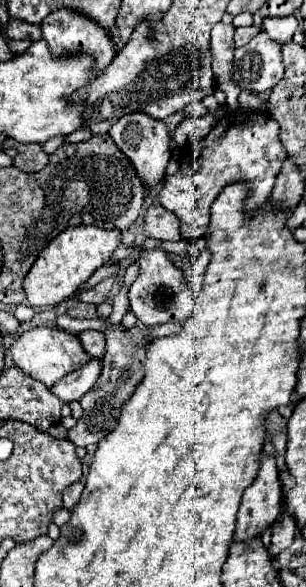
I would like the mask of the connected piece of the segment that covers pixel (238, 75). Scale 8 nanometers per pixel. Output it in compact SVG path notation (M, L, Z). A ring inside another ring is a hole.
M261 31L245 47L235 49L233 67L231 81L237 87L251 93L265 93L281 81L281 45Z

